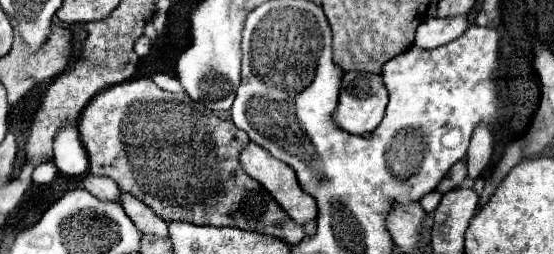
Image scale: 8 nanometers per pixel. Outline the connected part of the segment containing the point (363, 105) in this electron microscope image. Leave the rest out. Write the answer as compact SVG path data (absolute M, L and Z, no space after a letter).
M347 71L341 77L341 93L337 109L333 113L333 123L351 135L367 135L381 123L385 107L387 107L387 89L383 85L381 75Z

